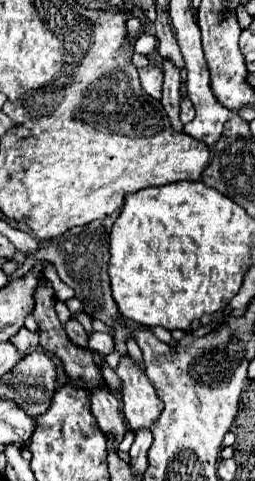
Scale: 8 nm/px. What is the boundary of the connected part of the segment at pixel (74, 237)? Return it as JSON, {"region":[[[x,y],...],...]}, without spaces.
{"region":[[[112,213],[110,217],[106,219],[100,219],[100,221],[92,221],[84,227],[74,227],[70,231],[66,231],[64,235],[52,239],[46,247],[40,247],[36,253],[34,253],[34,259],[38,255],[38,259],[42,261],[50,261],[56,265],[56,271],[58,271],[58,277],[74,287],[76,291],[76,297],[84,303],[84,309],[90,317],[94,319],[102,319],[104,323],[112,325],[116,331],[114,331],[114,343],[116,343],[116,349],[120,351],[120,355],[126,353],[126,345],[124,341],[130,337],[130,333],[120,327],[114,319],[118,315],[118,307],[112,299],[112,291],[110,291],[110,277],[108,277],[108,261],[110,261],[110,229],[116,221],[118,213]]]}

